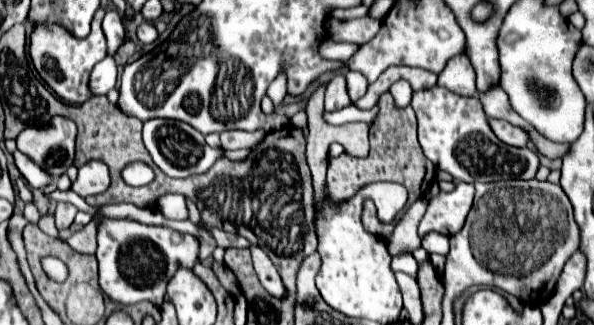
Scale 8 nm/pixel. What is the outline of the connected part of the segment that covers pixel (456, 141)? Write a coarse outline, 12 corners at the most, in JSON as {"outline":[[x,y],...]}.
{"outline":[[414,91],[424,155],[456,181],[534,179],[478,97]]}

